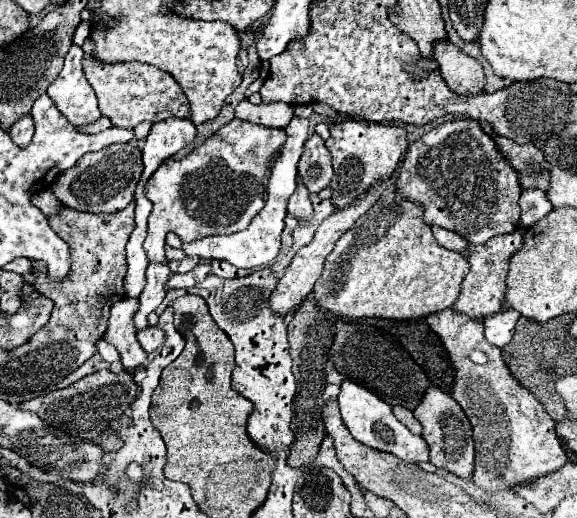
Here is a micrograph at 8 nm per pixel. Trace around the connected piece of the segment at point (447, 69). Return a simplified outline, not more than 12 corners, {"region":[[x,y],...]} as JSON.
{"region":[[450,40],[434,44],[434,60],[456,94],[484,92],[482,66]]}

